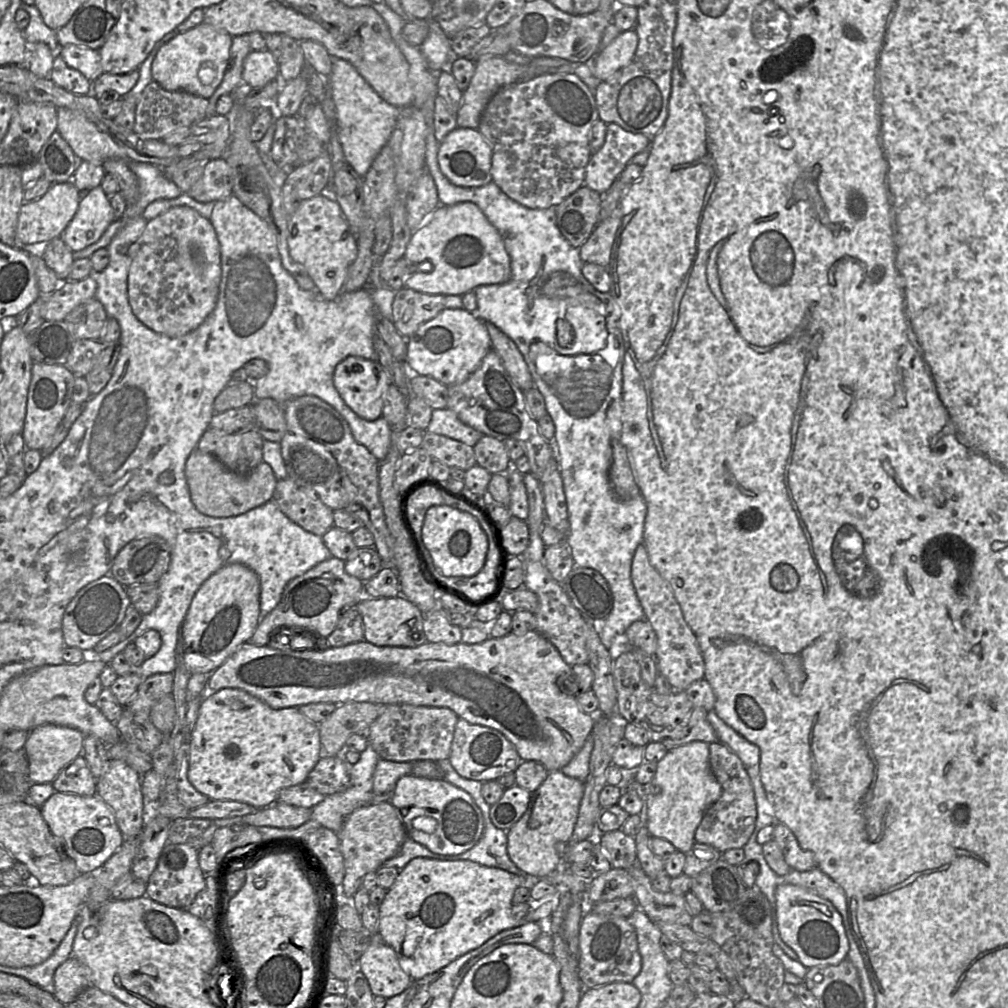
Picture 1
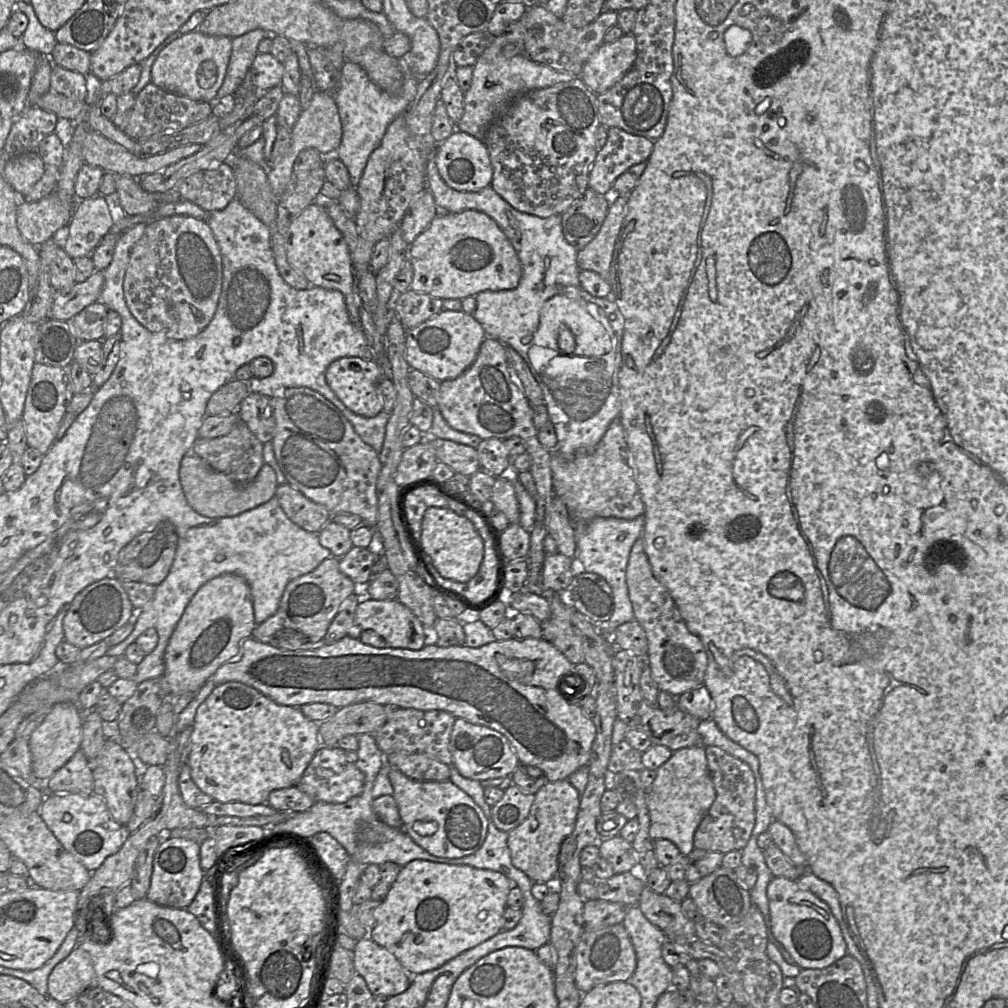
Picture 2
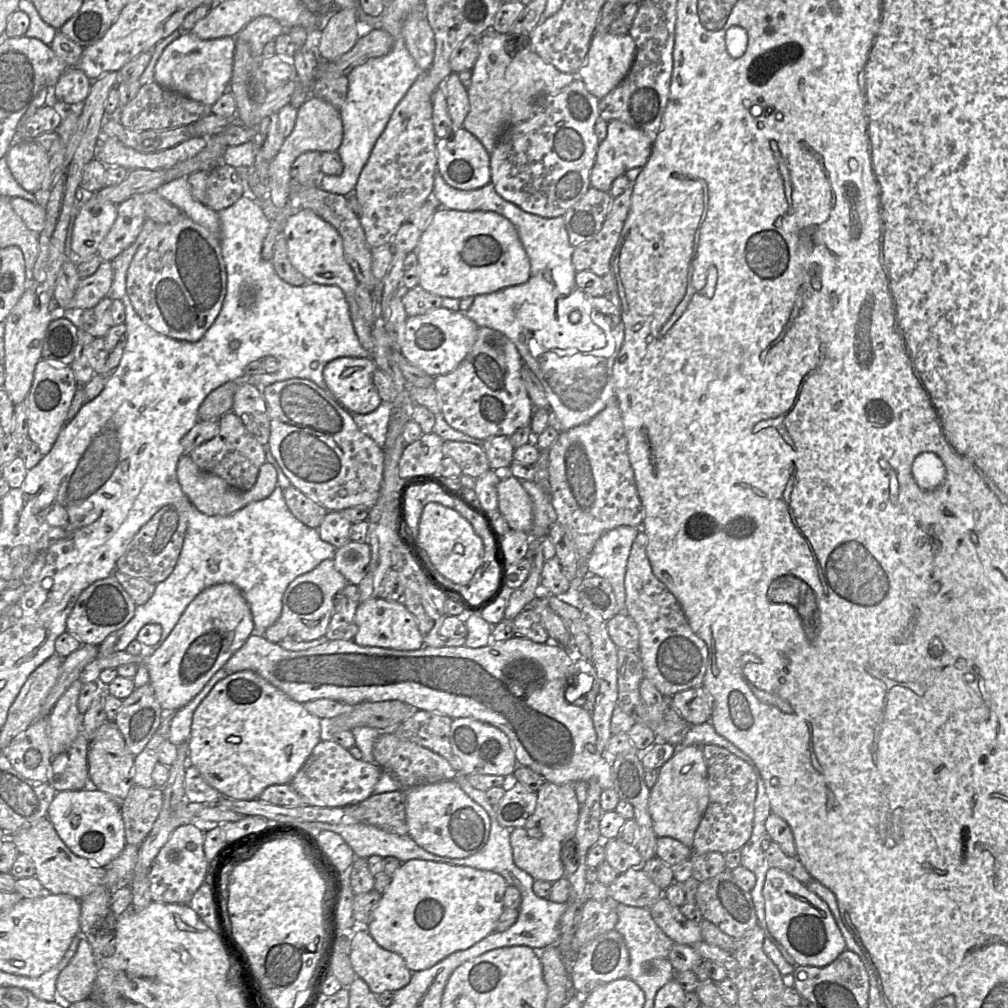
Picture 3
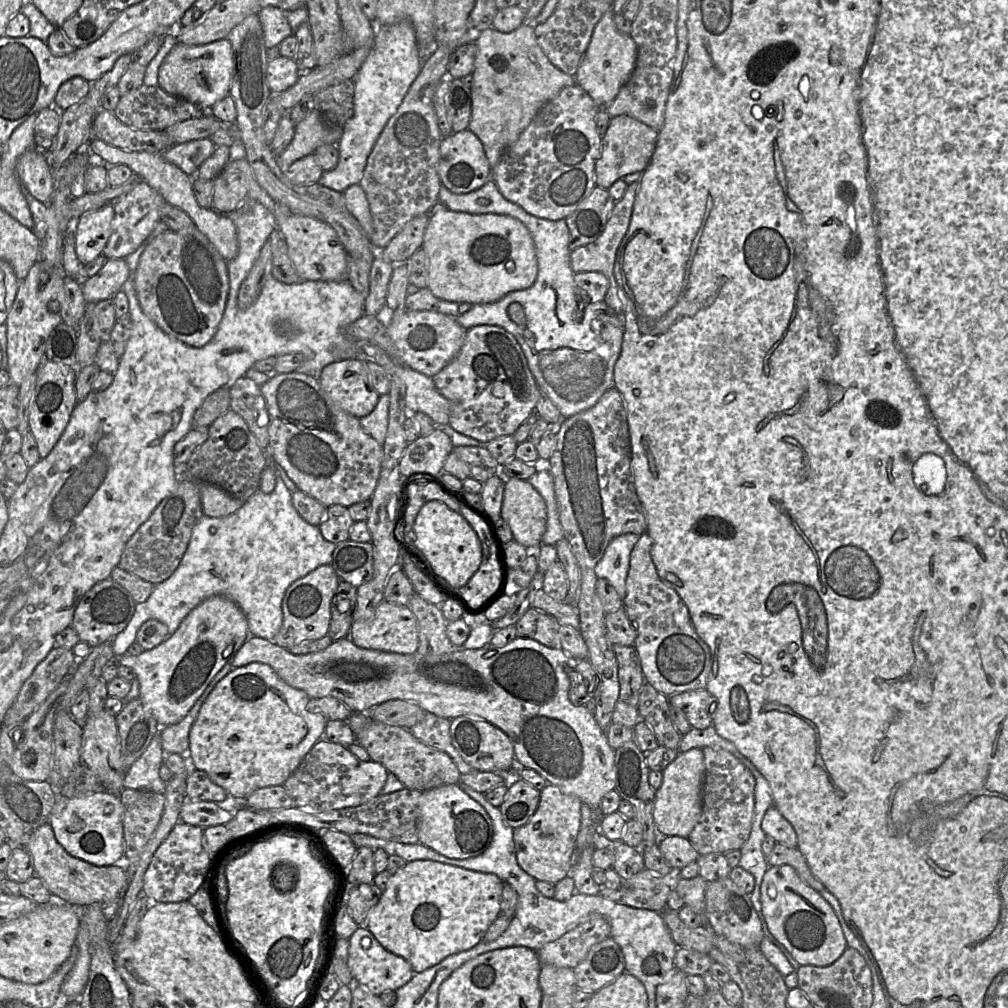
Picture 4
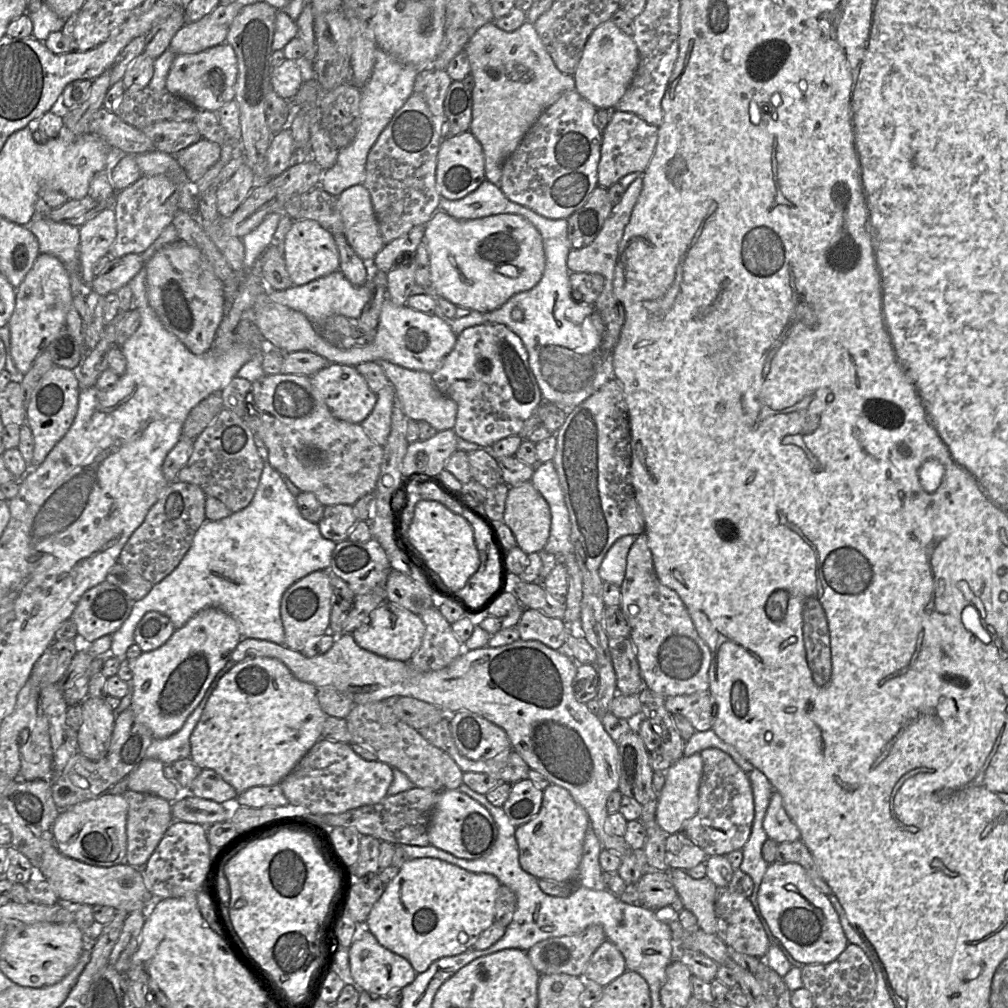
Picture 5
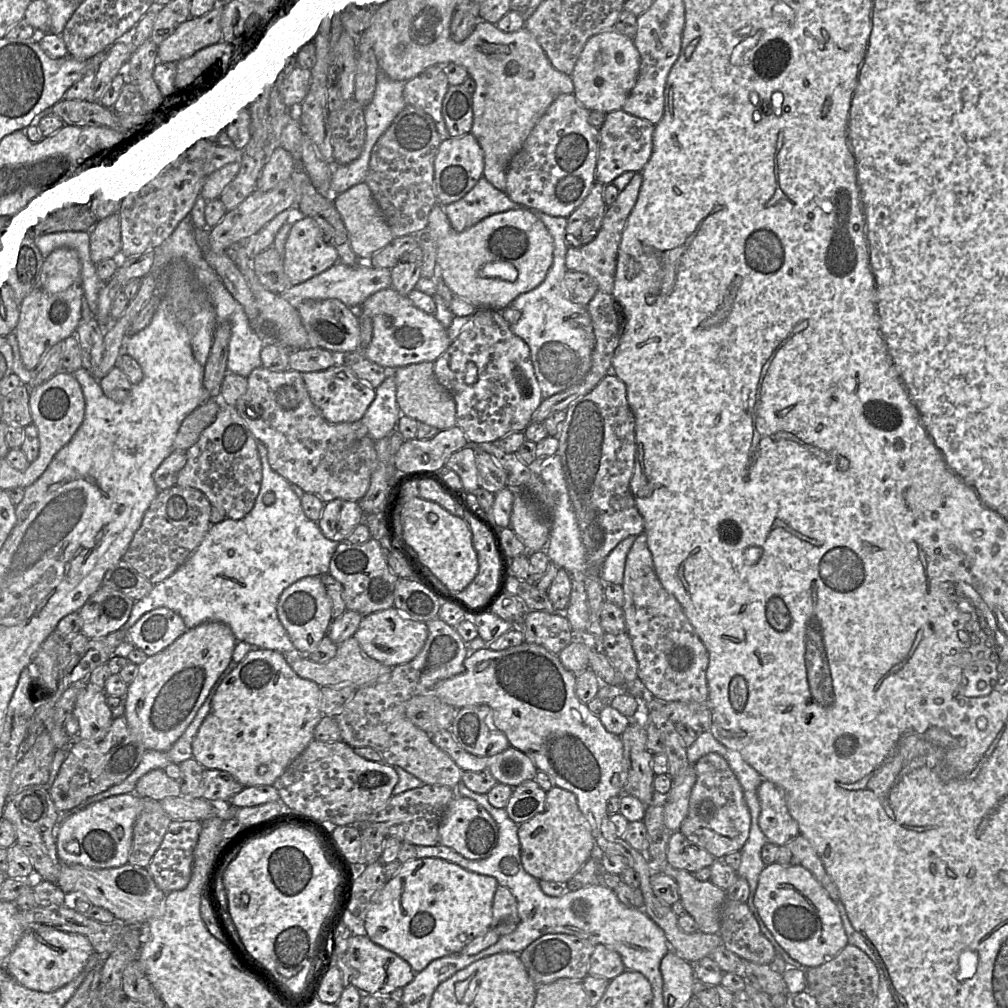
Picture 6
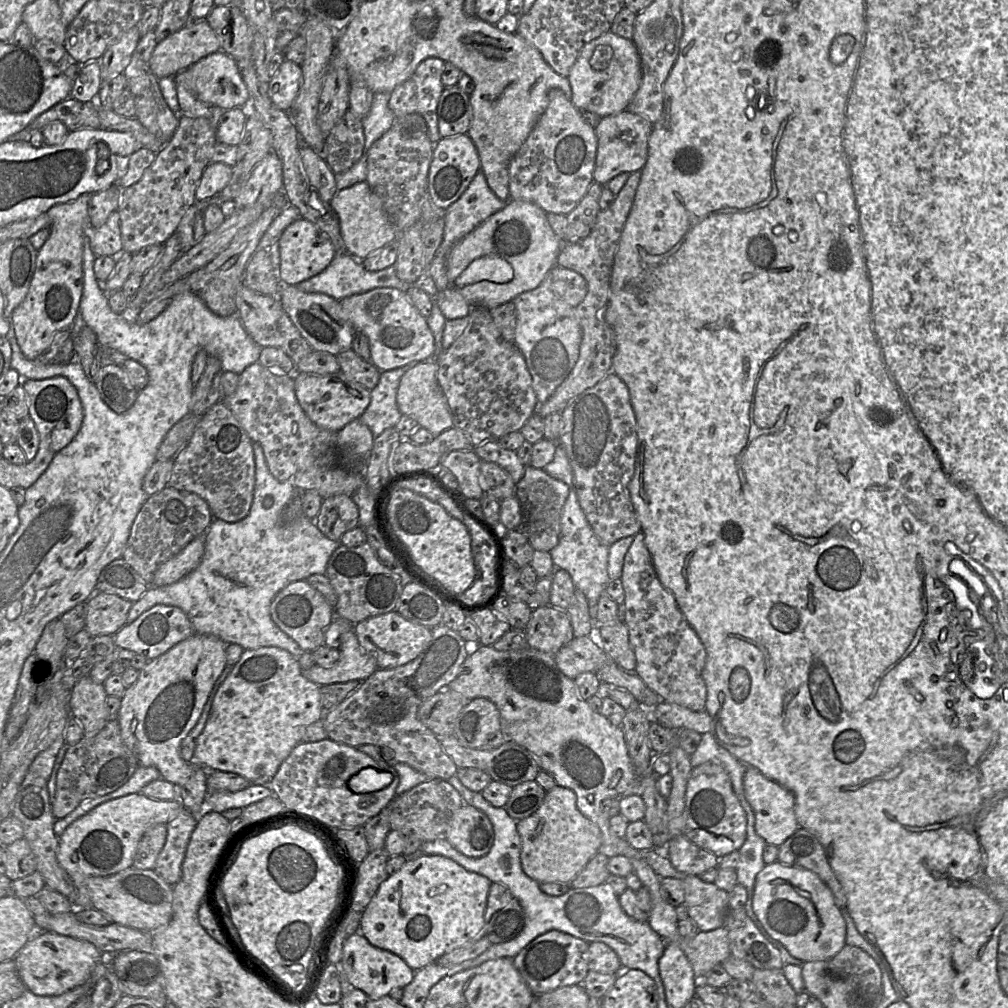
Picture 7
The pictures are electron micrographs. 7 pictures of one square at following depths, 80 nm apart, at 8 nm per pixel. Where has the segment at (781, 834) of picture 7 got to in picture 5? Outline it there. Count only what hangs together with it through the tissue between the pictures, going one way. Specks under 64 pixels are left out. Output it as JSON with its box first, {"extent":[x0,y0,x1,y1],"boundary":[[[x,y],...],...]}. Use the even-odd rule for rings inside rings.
{"extent":[763,791,801,843],"boundary":[[[774,791],[763,820],[763,829],[768,838],[777,843],[794,842],[801,838],[796,824],[787,815],[783,806],[782,796]]]}

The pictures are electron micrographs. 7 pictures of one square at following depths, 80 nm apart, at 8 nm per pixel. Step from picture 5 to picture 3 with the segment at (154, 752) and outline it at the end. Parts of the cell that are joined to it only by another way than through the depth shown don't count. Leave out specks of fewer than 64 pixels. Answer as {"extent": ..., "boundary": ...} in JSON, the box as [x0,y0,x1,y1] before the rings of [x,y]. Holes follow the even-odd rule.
{"extent":[168,667,227,746],"boundary":[[[222,667],[187,705],[172,713],[168,735],[168,740],[172,744],[176,746],[187,744],[191,734],[191,725],[195,710],[208,696],[214,686],[227,676],[227,671]]]}

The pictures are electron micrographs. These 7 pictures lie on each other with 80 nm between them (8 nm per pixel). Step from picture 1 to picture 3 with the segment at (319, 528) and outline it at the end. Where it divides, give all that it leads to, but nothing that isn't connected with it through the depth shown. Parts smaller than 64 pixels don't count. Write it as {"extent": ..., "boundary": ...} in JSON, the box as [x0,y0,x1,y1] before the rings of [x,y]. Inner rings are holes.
{"extent":[283,485,328,529],"boundary":[[[292,485],[283,490],[283,495],[288,508],[298,520],[308,527],[318,529],[328,512],[326,508]]]}

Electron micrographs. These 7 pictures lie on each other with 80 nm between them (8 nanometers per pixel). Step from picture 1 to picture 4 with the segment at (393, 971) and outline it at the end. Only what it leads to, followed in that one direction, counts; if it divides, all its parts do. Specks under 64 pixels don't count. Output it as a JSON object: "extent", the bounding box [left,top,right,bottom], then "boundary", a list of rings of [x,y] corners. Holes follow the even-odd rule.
{"extent":[347,927,414,995],"boundary":[[[358,927],[348,938],[347,966],[352,977],[371,993],[380,995],[386,990],[397,990],[406,984],[414,972],[410,964],[400,956],[386,950],[367,929]]]}

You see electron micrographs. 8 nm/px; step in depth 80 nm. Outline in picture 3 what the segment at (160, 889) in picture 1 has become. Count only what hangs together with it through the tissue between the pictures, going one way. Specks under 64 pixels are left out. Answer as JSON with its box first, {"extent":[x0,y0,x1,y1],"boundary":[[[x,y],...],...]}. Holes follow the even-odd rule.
{"extent":[148,823,209,904],"boundary":[[[199,823],[181,825],[173,831],[148,871],[152,901],[167,904],[188,904],[204,882],[209,866],[204,854],[204,838],[204,827]]]}

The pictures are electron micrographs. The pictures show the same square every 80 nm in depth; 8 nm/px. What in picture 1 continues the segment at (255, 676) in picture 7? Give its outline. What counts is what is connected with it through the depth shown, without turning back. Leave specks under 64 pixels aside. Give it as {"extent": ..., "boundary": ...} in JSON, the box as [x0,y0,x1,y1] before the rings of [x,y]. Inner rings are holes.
{"extent":[188,689,323,809],"boundary":[[[242,689],[208,691],[188,742],[188,780],[210,800],[237,801],[257,809],[270,806],[277,802],[282,789],[306,782],[323,755],[318,725],[308,720],[297,707],[274,709]]]}

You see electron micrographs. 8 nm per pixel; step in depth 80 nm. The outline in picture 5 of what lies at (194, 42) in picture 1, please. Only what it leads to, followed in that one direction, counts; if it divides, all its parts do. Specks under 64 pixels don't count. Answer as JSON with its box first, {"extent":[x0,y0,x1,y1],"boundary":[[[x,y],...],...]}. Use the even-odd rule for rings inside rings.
{"extent":[166,42,237,112],"boundary":[[[226,42],[196,54],[176,55],[166,80],[166,89],[181,97],[197,109],[216,112],[235,98],[237,58]]]}

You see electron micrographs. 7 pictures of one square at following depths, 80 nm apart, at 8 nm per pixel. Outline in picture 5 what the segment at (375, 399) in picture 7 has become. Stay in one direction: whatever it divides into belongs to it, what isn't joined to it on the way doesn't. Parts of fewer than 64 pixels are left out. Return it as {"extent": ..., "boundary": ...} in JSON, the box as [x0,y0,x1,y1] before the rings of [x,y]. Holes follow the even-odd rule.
{"extent":[360,383,395,447],"boundary":[[[389,383],[377,393],[377,401],[373,410],[360,423],[367,434],[382,447],[385,445],[391,430],[394,403],[395,389]]]}

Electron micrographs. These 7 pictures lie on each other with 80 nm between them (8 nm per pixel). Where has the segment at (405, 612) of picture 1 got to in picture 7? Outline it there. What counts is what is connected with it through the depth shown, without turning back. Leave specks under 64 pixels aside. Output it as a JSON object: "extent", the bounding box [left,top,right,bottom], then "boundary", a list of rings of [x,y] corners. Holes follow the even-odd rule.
{"extent":[354,610,432,669],"boundary":[[[395,610],[355,624],[354,632],[361,647],[375,661],[378,669],[393,669],[413,661],[432,639],[430,628],[406,619]]]}

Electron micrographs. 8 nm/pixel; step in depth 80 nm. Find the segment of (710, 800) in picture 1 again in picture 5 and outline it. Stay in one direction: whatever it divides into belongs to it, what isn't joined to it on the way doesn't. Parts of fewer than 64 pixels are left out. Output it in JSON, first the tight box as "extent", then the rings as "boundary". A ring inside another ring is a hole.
{"extent":[656,753,703,834],"boundary":[[[701,753],[682,757],[666,771],[666,782],[658,795],[656,822],[668,834],[683,831],[685,822],[696,815],[699,806],[699,786],[703,772]]]}

